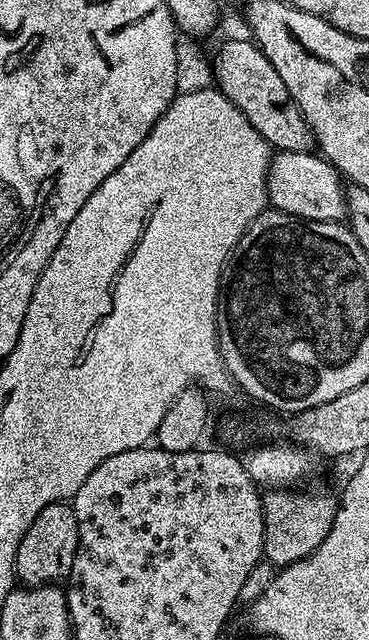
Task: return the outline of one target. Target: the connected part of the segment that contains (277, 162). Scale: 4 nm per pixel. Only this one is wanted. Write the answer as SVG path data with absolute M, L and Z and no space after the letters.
M276 151L268 164L268 202L275 210L295 215L297 219L334 223L346 215L346 183L340 172L319 153Z

